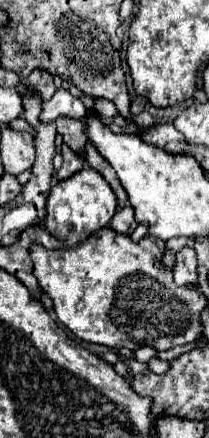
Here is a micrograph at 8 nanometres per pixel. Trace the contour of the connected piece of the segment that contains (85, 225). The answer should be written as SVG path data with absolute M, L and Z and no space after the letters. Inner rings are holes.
M85 167L85 169L77 171L75 175L71 175L69 179L63 179L55 187L51 187L51 193L47 199L47 229L51 235L61 239L63 243L77 245L87 235L95 233L101 227L107 227L111 217L115 215L115 211L117 211L117 199L115 199L115 193L111 191L109 183L95 169ZM61 207L69 209L67 219L55 217L57 209L61 209Z

